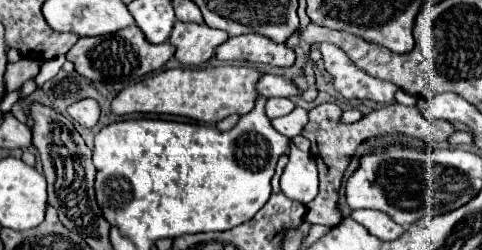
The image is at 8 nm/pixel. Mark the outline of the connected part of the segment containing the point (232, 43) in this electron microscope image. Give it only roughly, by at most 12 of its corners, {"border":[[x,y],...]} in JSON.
{"border":[[260,34],[228,38],[216,48],[222,62],[292,66],[286,44]]}

